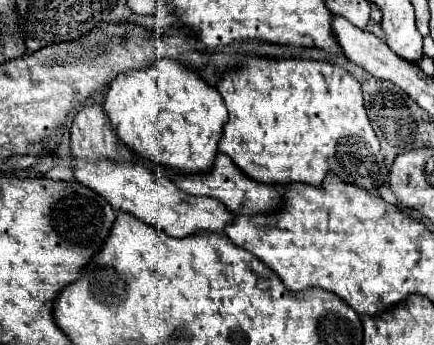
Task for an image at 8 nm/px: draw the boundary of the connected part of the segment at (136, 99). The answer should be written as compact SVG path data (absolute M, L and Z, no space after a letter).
M167 58L143 70L119 74L105 96L105 114L121 144L143 160L151 160L173 172L207 172L211 170L217 144L227 122L227 108L215 88L211 88L195 70Z

